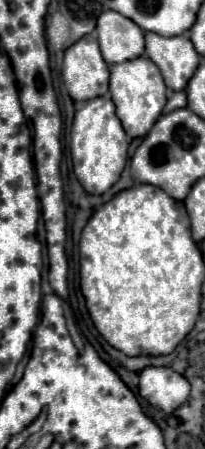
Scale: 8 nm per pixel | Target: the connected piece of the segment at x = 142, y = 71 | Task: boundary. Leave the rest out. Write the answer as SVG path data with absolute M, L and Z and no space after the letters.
M145 56L111 66L109 90L117 108L117 116L121 122L125 122L123 128L129 138L145 136L151 130L151 126L157 122L157 118L161 116L163 106L167 102L167 88L165 88L163 76L159 74L159 68Z

